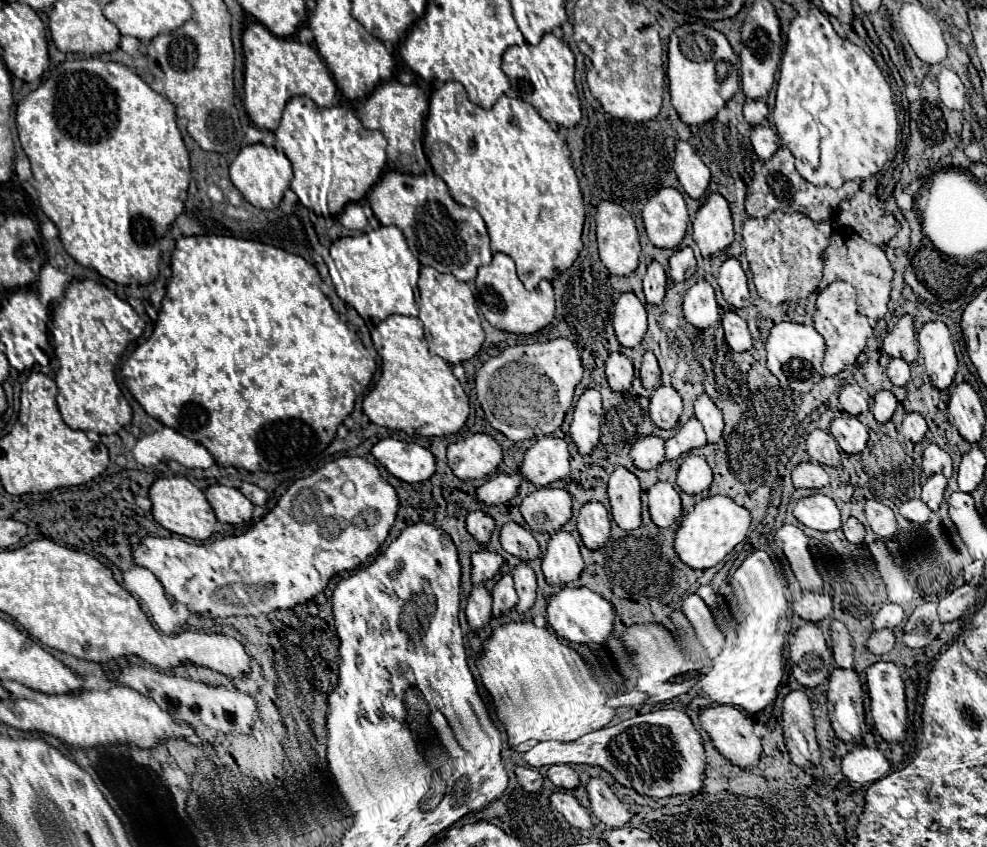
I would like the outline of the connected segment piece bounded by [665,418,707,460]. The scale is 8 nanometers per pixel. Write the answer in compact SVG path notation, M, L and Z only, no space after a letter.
M691 418L687 420L673 438L669 438L665 442L665 460L677 460L681 454L693 450L693 448L701 448L705 446L705 432L703 426L699 424L699 420Z

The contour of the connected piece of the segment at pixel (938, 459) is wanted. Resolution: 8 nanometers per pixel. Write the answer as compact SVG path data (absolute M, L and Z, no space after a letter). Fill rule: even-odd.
M927 444L925 452L923 452L923 472L927 476L945 474L947 478L951 478L951 470L953 470L951 456L937 444Z

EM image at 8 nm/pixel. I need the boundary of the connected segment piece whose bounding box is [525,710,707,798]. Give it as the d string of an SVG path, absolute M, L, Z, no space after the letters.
M653 710L631 720L589 732L573 742L539 742L525 752L525 762L533 768L551 764L589 764L607 770L619 784L651 798L693 794L703 786L707 754L701 734L691 718L681 710Z

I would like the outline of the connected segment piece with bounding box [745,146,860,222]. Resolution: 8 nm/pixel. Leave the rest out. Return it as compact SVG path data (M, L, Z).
M781 146L777 154L763 164L761 174L755 174L753 182L749 184L747 190L747 200L745 200L745 210L751 218L763 218L775 210L781 212L801 212L809 216L815 222L823 220L835 220L835 212L839 210L839 204L847 198L851 198L860 189L860 184L856 181L847 181L843 186L836 189L829 186L813 186L811 182L803 180L799 172L795 170L795 158L793 154Z

